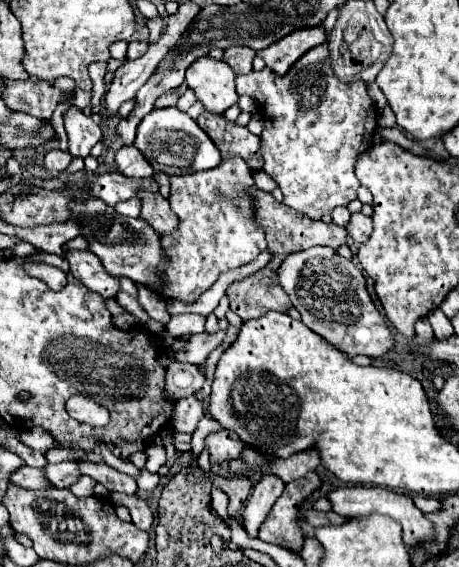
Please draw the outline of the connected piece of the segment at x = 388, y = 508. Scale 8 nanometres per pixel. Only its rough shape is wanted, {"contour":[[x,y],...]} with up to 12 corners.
{"contour":[[382,487],[328,495],[348,517],[388,515],[408,547],[434,541],[434,525],[412,497]]}

